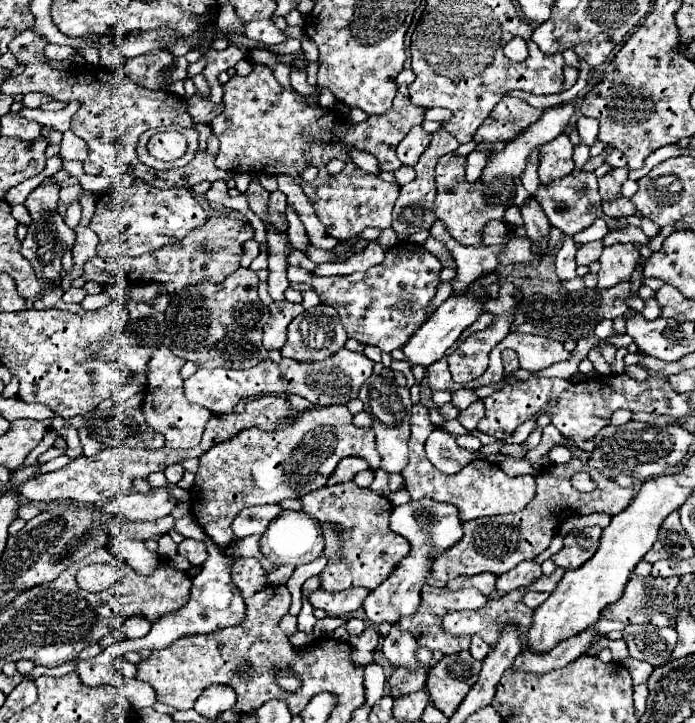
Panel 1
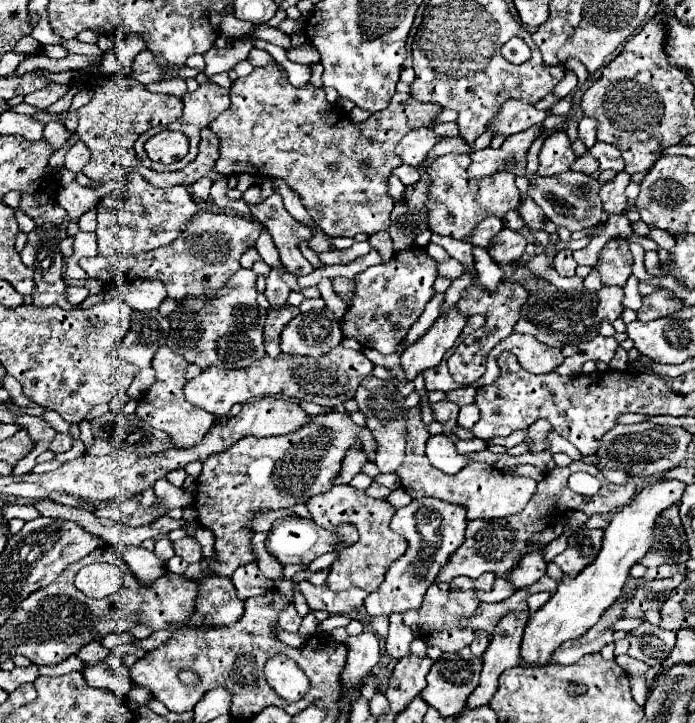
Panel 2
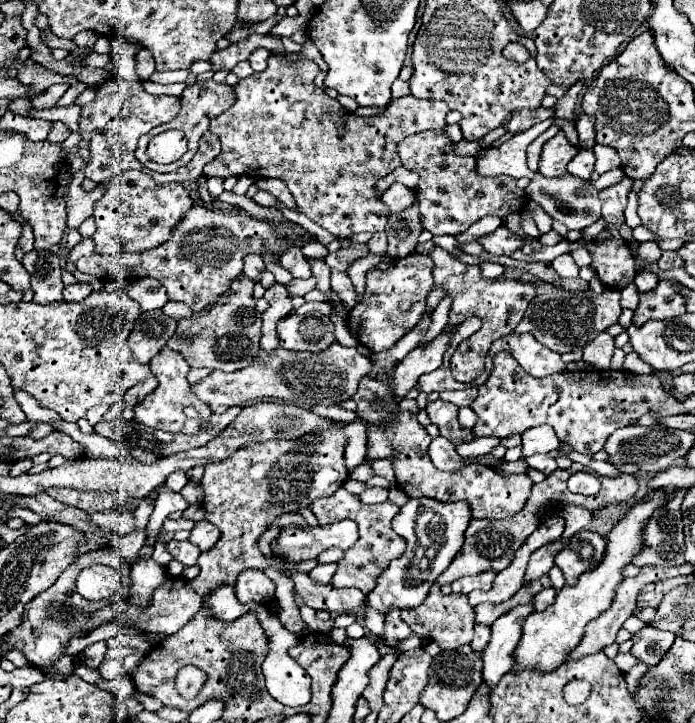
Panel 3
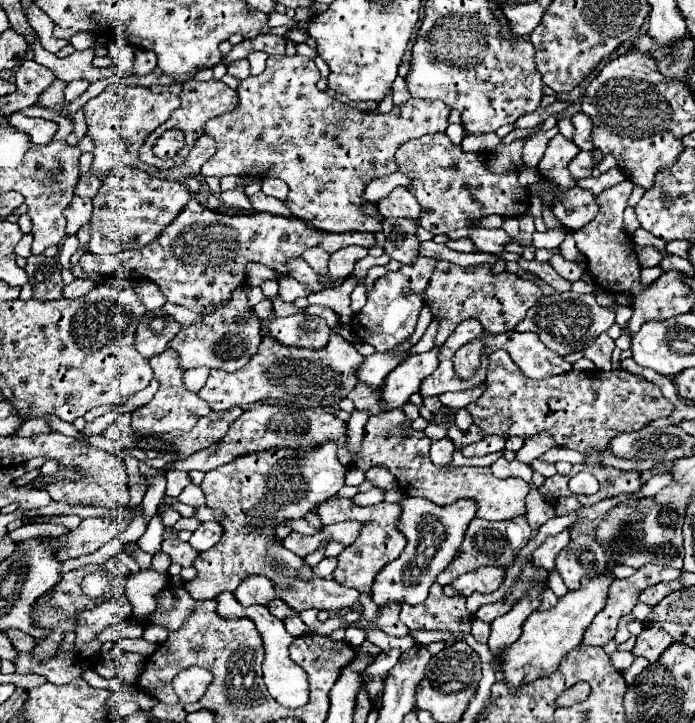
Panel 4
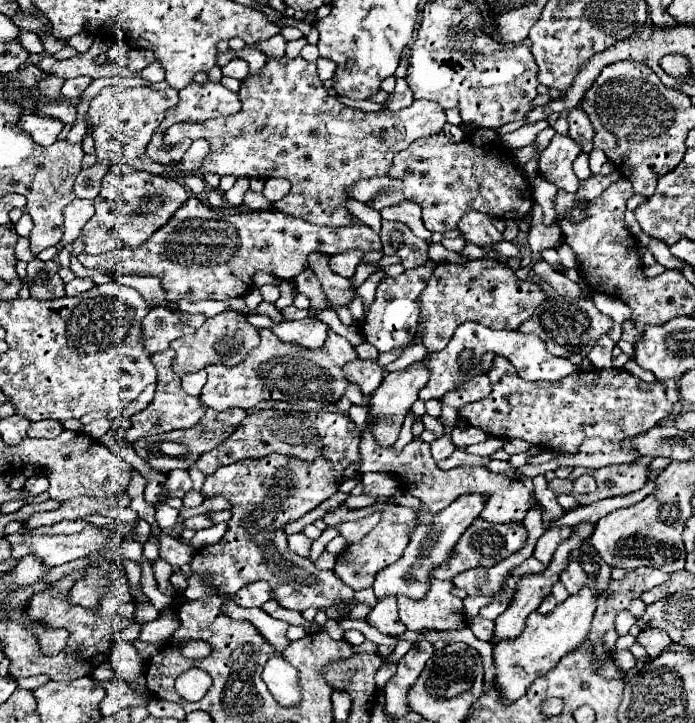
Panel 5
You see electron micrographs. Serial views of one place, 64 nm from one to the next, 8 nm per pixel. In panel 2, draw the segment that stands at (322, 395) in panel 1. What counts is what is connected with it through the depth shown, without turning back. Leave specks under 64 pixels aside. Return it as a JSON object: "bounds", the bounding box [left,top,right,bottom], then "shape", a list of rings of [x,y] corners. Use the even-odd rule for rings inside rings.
{"bounds":[184,346,374,416],"shape":[[[344,346],[332,348],[322,358],[304,358],[304,356],[284,356],[278,358],[264,356],[256,360],[256,364],[242,370],[224,370],[224,368],[208,368],[202,370],[196,378],[188,380],[184,386],[184,396],[208,410],[210,414],[226,416],[234,404],[244,404],[252,398],[262,396],[280,396],[280,398],[298,398],[308,400],[326,408],[338,408],[346,400],[352,400],[356,388],[364,378],[370,376],[374,364],[356,350],[348,350]]]}

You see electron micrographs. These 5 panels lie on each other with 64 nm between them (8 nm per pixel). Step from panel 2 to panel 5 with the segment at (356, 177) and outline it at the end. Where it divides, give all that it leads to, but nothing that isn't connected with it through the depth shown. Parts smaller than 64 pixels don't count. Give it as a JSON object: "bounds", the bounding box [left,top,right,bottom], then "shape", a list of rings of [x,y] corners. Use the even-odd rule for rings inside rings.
{"bounds":[164,56,446,228],"shape":[[[282,56],[280,60],[268,58],[264,70],[258,76],[248,76],[246,80],[242,80],[238,94],[242,102],[240,112],[200,124],[174,124],[164,132],[166,142],[180,142],[186,136],[190,136],[192,140],[206,138],[212,144],[212,152],[208,154],[208,160],[204,160],[200,174],[210,172],[218,176],[232,174],[246,178],[288,178],[291,190],[281,201],[276,202],[274,207],[290,216],[304,218],[310,224],[328,228],[346,228],[354,224],[354,216],[346,208],[346,202],[350,200],[348,190],[354,182],[372,176],[386,176],[392,168],[394,152],[408,148],[408,144],[412,144],[418,138],[432,136],[432,132],[442,132],[446,124],[446,110],[440,104],[434,104],[432,100],[414,100],[412,106],[402,108],[402,112],[362,112],[356,108],[348,108],[322,88],[316,64],[306,62],[300,56]]]}

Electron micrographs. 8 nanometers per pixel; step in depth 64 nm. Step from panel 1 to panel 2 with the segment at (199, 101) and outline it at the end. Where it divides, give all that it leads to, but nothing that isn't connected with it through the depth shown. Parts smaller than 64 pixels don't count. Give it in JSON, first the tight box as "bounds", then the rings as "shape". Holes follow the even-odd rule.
{"bounds":[152,82,230,172],"shape":[[[206,82],[202,86],[198,86],[196,92],[186,92],[182,96],[184,102],[184,116],[182,120],[170,124],[170,130],[180,130],[189,137],[189,151],[186,158],[172,162],[172,164],[160,164],[156,162],[156,166],[152,166],[152,170],[158,172],[172,172],[172,170],[180,170],[186,164],[190,164],[196,154],[198,154],[198,146],[200,142],[200,130],[204,126],[208,126],[214,118],[218,118],[230,104],[228,100],[228,88],[216,86],[212,82]]]}

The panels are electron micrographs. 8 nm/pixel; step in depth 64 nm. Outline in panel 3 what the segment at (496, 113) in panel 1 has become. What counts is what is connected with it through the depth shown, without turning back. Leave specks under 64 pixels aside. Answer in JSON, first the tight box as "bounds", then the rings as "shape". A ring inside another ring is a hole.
{"bounds":[504,108,554,134],"shape":[[[536,108],[536,110],[514,110],[510,114],[510,120],[504,124],[506,132],[516,134],[516,132],[524,132],[528,128],[532,128],[534,124],[552,118],[554,116],[554,108]]]}

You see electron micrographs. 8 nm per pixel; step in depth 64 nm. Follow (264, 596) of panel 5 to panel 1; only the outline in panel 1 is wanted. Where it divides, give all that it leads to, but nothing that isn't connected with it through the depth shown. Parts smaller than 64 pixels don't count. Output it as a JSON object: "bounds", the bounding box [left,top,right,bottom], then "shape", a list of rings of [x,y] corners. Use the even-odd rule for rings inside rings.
{"bounds":[232,558,268,598],"shape":[[[238,558],[234,562],[236,564],[232,564],[232,580],[242,592],[242,598],[248,598],[256,594],[260,588],[268,586],[264,568],[256,558]]]}

